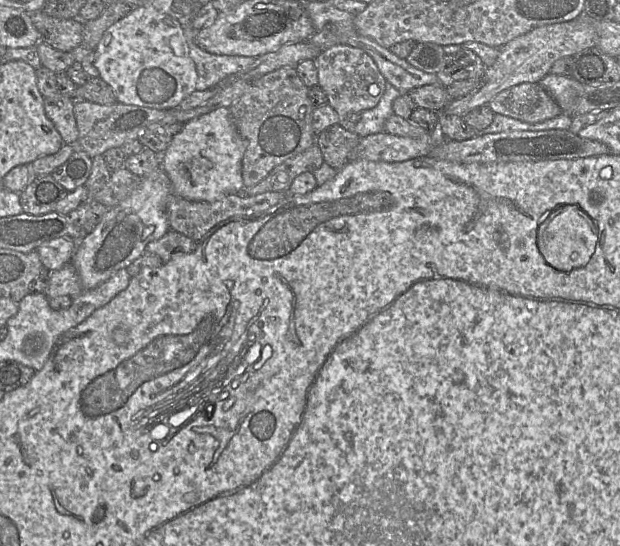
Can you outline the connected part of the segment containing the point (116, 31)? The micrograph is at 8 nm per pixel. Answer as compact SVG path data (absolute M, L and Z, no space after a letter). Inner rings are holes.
M151 5L132 9L125 17L111 25L103 34L95 50L95 67L99 77L113 90L117 102L153 109L172 109L196 91L197 69L190 56L185 27L174 17Z

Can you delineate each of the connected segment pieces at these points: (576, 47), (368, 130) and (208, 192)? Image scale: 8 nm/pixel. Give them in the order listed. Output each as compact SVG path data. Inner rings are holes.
M582 14L577 19L568 22L534 28L531 31L509 41L499 49L499 56L495 63L485 69L480 85L466 96L451 100L442 110L442 112L463 117L466 113L474 108L488 105L494 97L506 89L522 83L539 83L547 74L550 74L552 65L558 59L563 57L573 57L575 54L584 49L597 47L598 34L591 24L591 19L591 17Z
M386 83L385 91L378 104L360 113L355 133L359 137L384 132L385 122L393 113L393 101L402 93L390 83Z
M218 108L185 123L160 155L175 195L188 200L214 202L244 193L242 159L247 142L237 130L229 108Z

